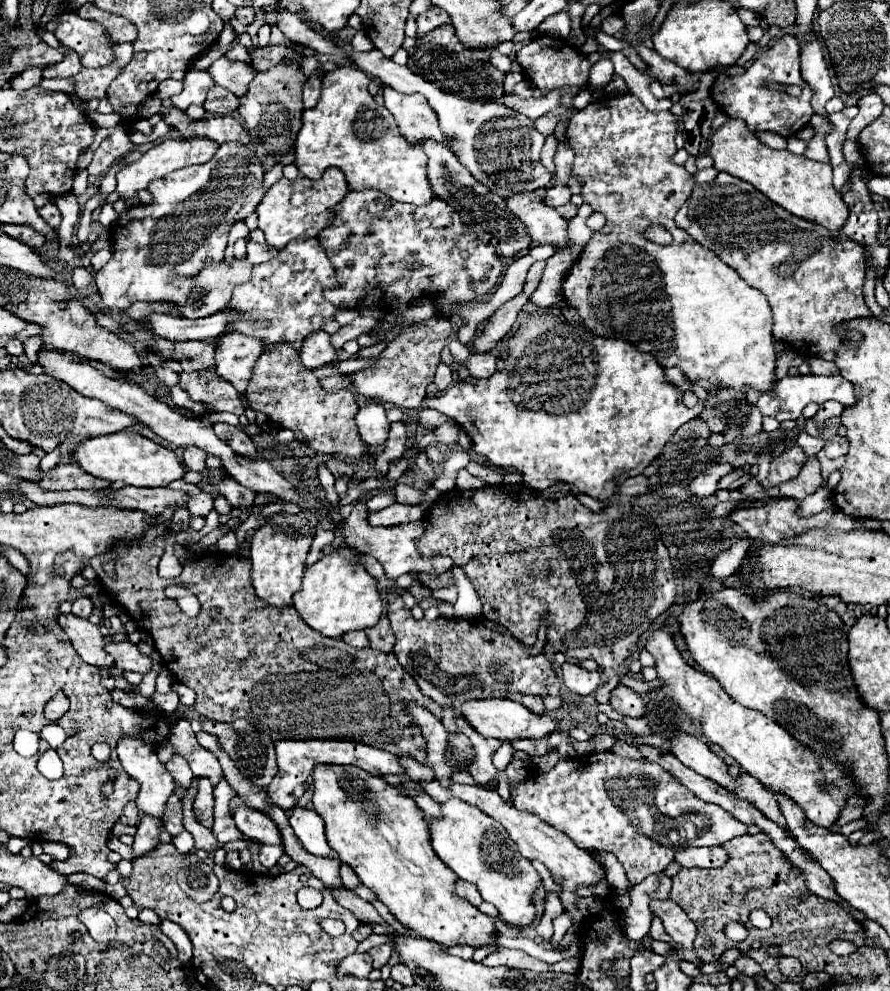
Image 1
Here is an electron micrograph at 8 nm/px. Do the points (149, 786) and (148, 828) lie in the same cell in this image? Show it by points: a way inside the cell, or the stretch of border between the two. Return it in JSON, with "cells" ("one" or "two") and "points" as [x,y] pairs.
{"cells":"two","points":[[140,814],[153,816],[154,818],[160,820]]}

